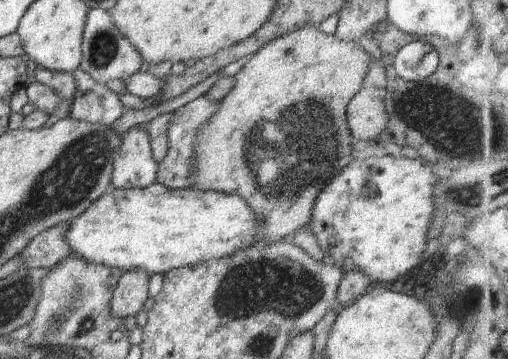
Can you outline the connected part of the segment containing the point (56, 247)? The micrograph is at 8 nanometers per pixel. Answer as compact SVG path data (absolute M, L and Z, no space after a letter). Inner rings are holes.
M68 222L60 223L35 236L19 255L24 260L20 267L53 268L71 254L66 233Z

